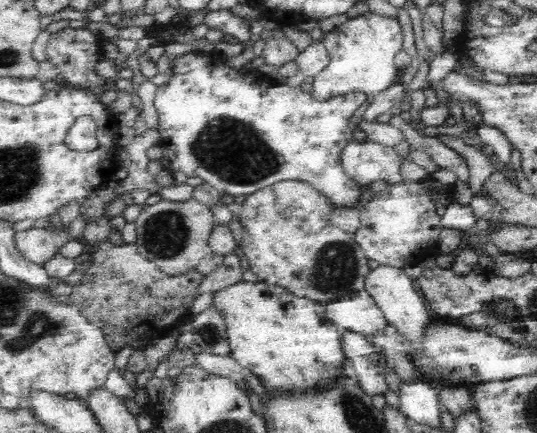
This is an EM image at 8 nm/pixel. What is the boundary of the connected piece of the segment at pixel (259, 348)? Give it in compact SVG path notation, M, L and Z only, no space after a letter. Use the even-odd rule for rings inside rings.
M239 280L213 292L212 307L223 318L232 358L249 370L263 387L289 390L325 383L336 375L349 370L342 353L339 331L326 316L326 307L307 298L297 297L285 287L264 281L251 283Z

